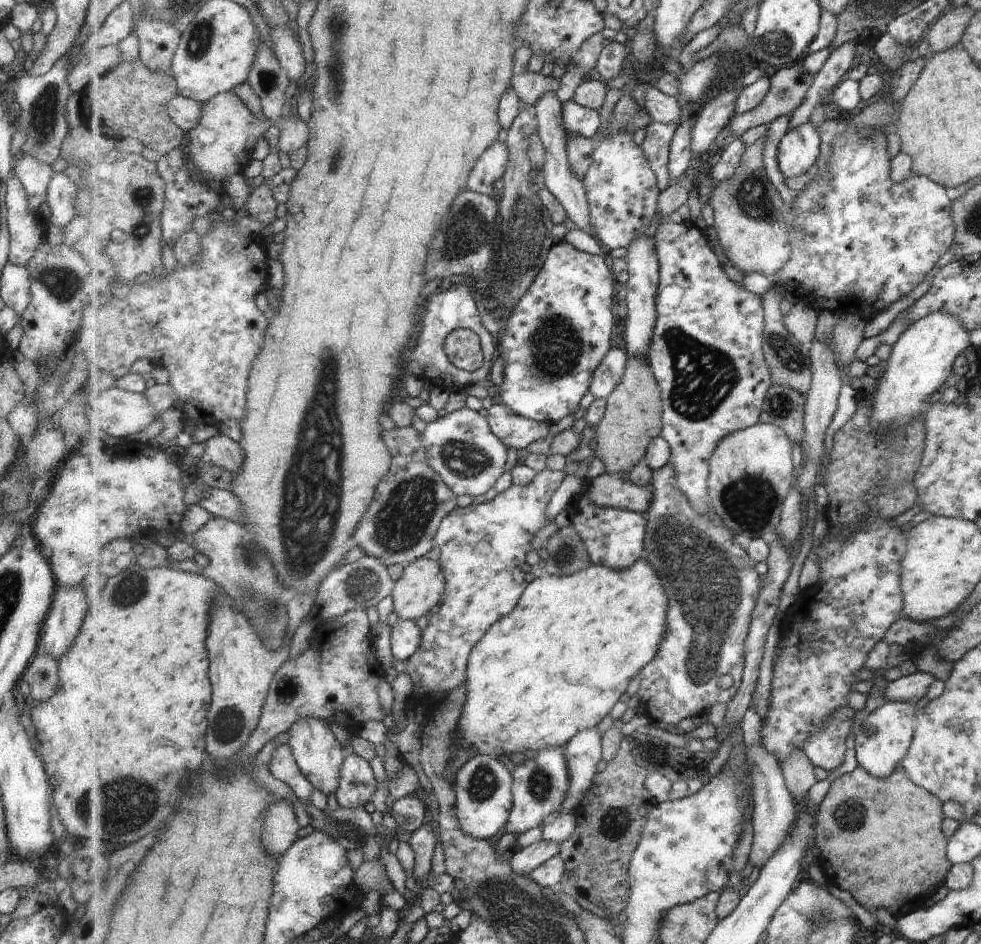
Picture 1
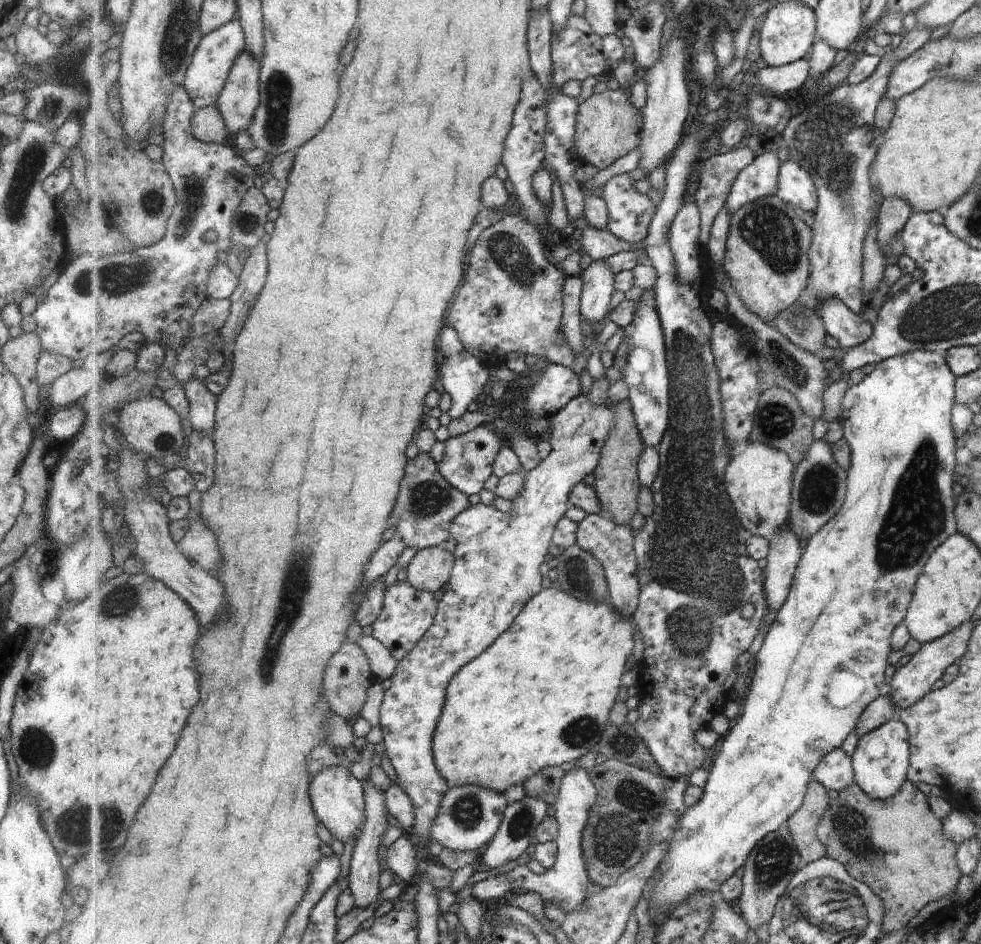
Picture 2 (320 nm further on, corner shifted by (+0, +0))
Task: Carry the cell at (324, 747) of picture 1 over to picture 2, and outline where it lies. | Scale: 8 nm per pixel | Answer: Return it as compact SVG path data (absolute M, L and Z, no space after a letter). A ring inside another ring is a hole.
M325 766L321 772L311 777L309 796L313 812L333 837L344 844L361 837L366 822L365 790L362 782L357 780L345 766Z

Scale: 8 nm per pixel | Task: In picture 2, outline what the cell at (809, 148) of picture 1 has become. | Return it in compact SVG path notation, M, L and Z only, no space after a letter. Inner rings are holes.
M788 159L780 166L780 188L777 195L802 213L814 214L819 206L817 188L811 174L793 160Z

